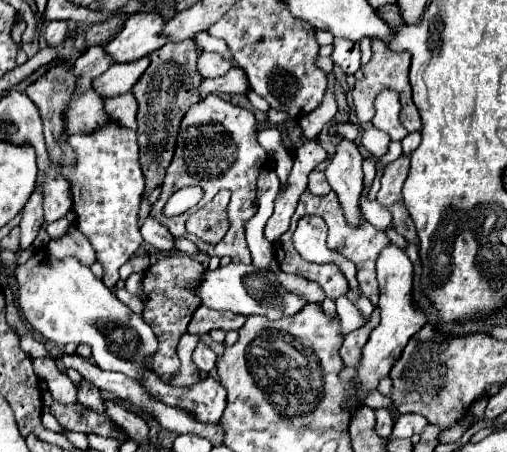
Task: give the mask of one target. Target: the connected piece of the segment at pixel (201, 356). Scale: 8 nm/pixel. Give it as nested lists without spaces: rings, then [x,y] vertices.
[[[199,342],[199,346],[197,346],[195,352],[193,352],[193,360],[195,360],[195,364],[197,364],[197,368],[199,368],[201,372],[211,372],[211,370],[215,368],[217,354],[215,354],[209,346],[205,346],[205,344]]]

